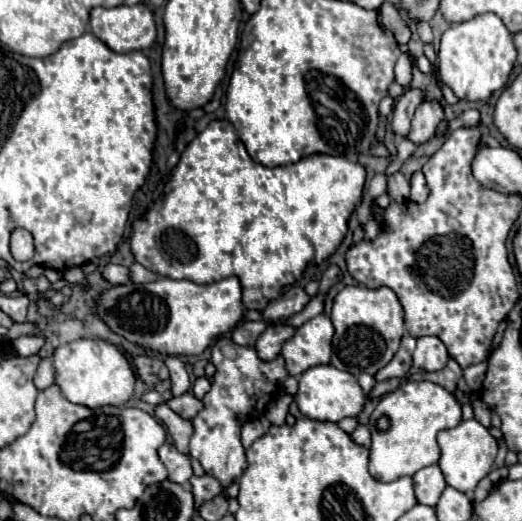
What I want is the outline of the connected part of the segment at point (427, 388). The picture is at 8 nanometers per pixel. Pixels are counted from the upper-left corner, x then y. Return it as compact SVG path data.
M431 381L405 383L395 391L383 395L369 417L371 447L369 447L369 473L377 481L395 481L403 475L413 475L423 467L439 461L439 445L435 441L441 429L453 429L461 423L461 405L441 385Z

